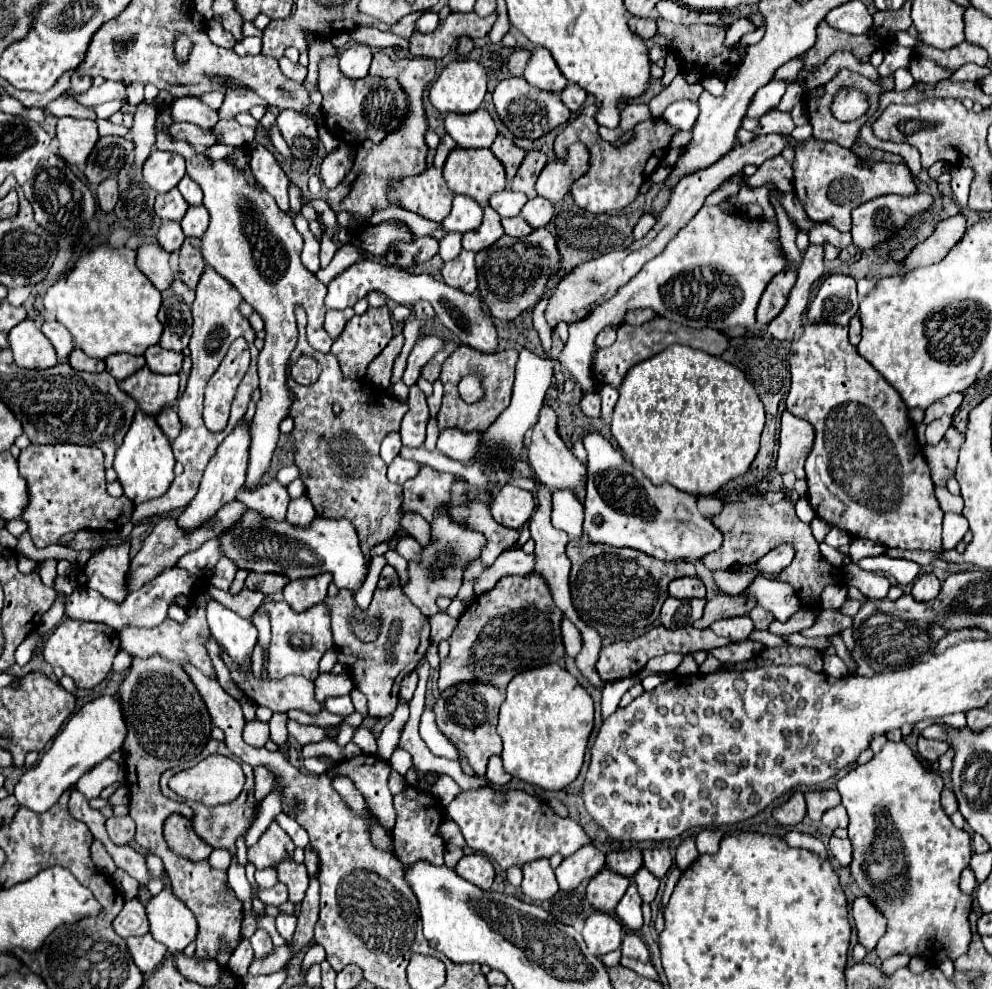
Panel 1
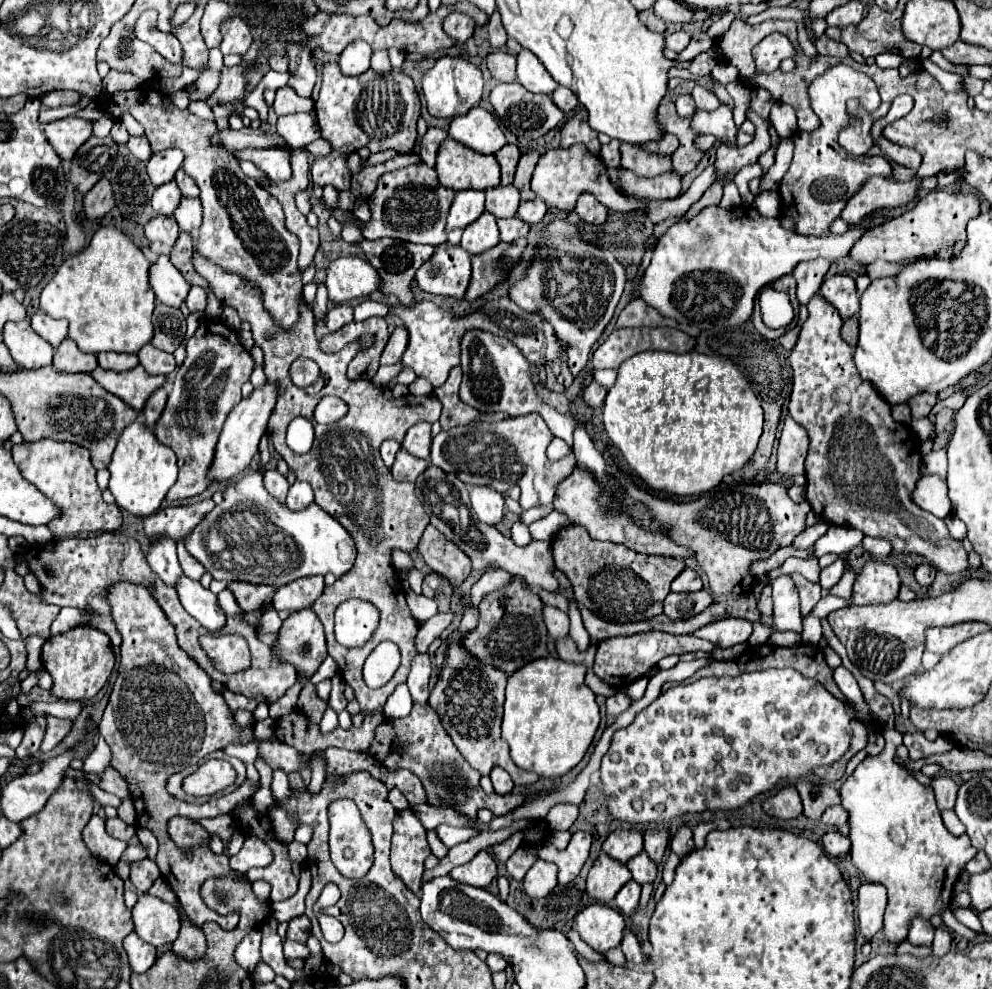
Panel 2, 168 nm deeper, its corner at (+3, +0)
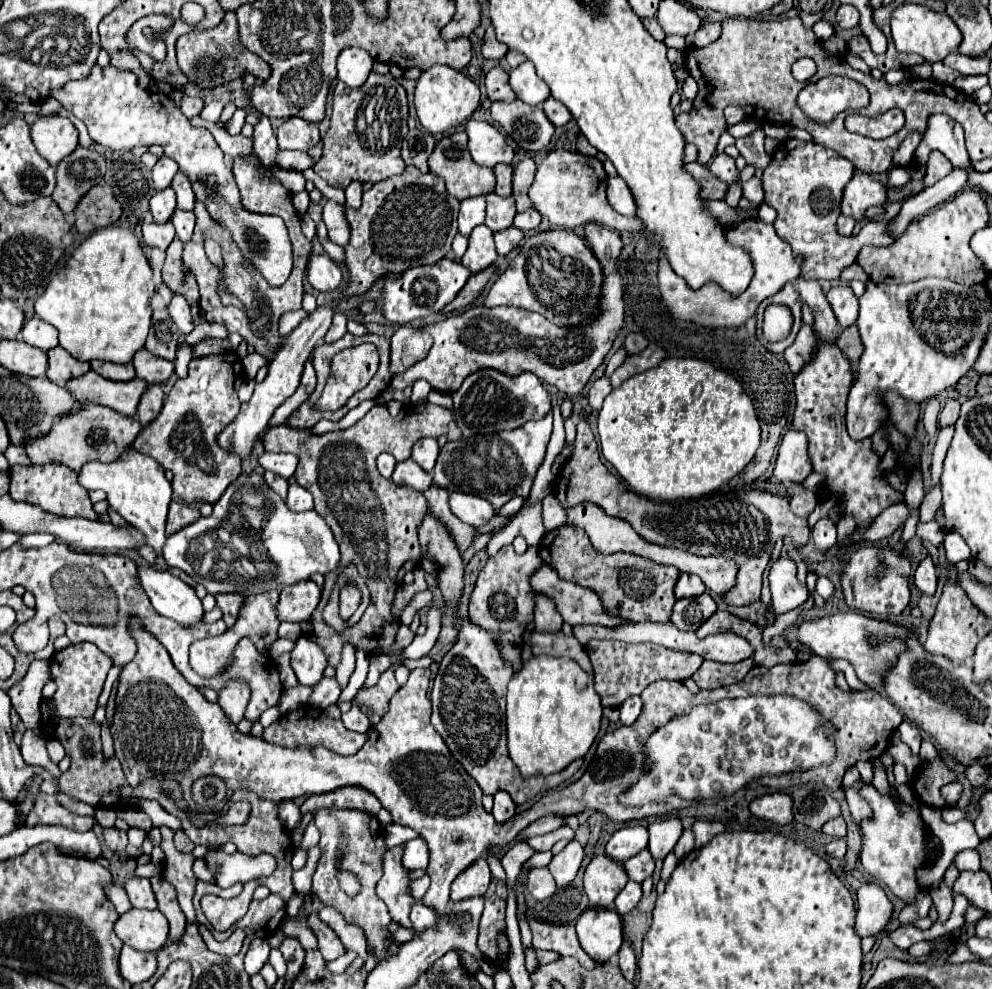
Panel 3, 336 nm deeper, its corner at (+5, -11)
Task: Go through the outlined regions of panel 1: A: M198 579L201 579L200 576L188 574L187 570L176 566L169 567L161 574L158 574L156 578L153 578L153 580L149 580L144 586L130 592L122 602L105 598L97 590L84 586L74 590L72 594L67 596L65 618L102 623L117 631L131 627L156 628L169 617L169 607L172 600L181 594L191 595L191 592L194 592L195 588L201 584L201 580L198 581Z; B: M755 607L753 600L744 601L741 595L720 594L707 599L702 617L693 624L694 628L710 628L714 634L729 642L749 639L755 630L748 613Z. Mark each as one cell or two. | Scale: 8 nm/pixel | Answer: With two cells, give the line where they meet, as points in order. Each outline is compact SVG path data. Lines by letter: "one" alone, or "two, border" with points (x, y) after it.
A: one
B: two, border (747, 615), (735, 615), (733, 617), (717, 619), (708, 627)

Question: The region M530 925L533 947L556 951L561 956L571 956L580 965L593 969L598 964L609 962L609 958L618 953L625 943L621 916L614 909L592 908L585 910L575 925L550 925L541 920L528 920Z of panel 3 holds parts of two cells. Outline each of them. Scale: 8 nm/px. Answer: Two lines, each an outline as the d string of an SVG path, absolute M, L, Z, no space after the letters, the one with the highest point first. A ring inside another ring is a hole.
M614 909L585 910L576 924L578 942L597 964L609 962L625 943L621 916Z
M528 920L530 925L533 947L556 951L561 956L571 956L579 961L580 965L593 969L598 966L591 959L578 942L575 925L550 925L541 920Z

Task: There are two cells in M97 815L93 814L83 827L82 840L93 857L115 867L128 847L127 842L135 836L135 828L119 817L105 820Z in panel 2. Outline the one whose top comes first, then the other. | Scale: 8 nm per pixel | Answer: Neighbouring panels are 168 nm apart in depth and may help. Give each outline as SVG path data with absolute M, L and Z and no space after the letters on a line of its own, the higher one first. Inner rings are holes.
M93 814L83 827L82 840L93 857L115 867L120 862L128 843L109 836L106 832L105 819L97 815Z
M106 818L106 832L117 840L129 842L135 836L134 826L126 824L121 818Z

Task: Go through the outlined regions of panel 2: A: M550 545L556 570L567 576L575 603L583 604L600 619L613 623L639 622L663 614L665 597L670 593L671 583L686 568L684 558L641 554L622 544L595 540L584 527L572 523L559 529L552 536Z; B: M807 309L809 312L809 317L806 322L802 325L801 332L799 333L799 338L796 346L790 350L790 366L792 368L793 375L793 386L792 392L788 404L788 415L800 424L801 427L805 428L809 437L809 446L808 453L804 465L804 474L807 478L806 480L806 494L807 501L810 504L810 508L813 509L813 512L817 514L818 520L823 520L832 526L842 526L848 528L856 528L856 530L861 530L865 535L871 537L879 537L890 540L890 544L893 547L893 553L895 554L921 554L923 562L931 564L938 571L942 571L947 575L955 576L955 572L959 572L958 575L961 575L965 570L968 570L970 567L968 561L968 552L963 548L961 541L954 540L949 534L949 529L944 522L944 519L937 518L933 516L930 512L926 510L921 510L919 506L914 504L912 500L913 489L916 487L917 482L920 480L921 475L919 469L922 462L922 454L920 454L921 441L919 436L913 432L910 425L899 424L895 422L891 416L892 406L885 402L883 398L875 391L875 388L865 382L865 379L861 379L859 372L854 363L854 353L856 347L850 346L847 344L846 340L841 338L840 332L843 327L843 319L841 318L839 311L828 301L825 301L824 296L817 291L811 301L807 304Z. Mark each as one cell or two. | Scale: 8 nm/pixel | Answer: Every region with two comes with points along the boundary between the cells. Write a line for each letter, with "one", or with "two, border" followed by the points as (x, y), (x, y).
A: one
B: one

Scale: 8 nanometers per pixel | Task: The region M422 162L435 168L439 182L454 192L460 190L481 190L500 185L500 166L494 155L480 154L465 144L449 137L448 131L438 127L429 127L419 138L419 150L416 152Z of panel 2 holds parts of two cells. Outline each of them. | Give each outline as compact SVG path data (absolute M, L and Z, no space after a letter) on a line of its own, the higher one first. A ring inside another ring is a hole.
M438 127L427 128L427 132L419 138L419 150L416 152L424 164L427 164L430 168L435 167L439 146L447 136L448 131L444 129Z
M449 135L439 146L434 168L442 186L456 193L500 185L500 166L494 155L480 154Z

